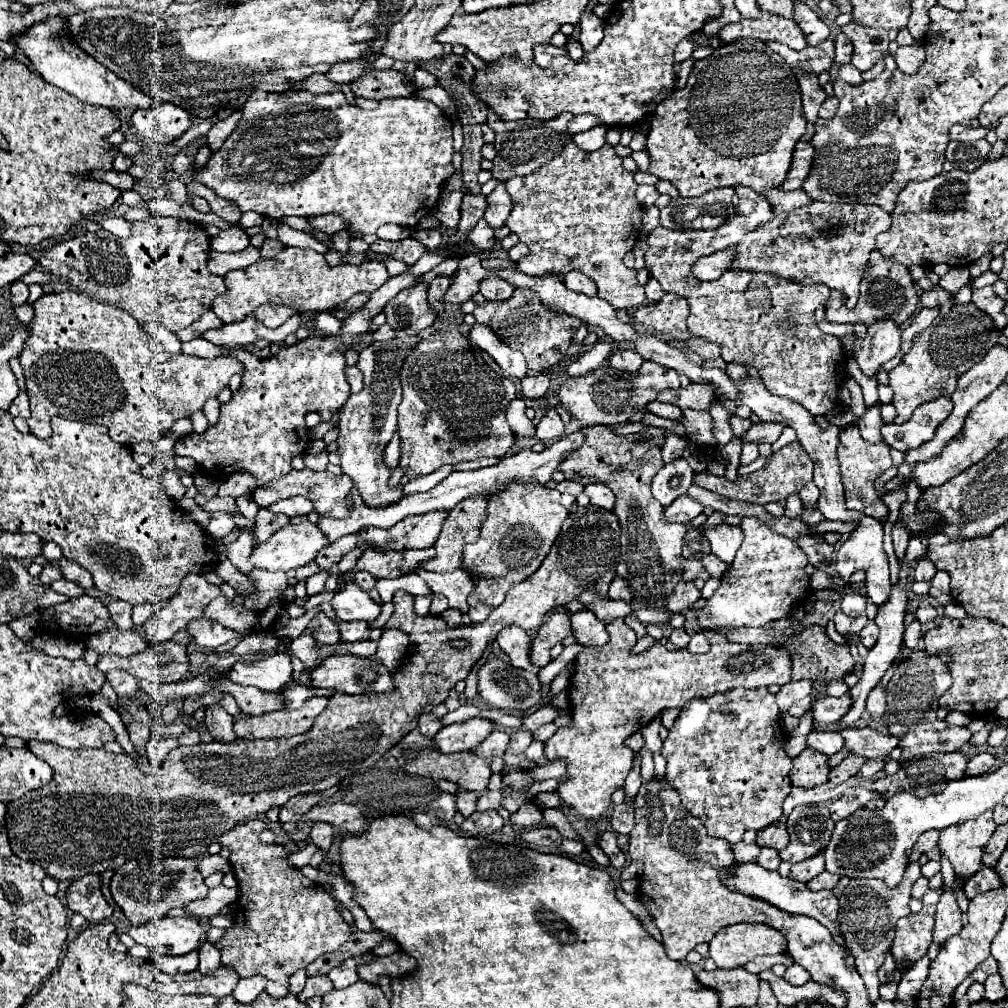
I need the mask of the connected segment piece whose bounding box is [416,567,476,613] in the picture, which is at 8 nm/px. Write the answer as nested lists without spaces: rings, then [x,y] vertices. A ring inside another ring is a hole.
[[[416,567],[416,571],[422,575],[422,579],[428,583],[428,587],[438,593],[444,595],[450,601],[450,607],[458,609],[460,613],[468,613],[468,597],[474,593],[476,585],[472,583],[472,577],[460,569],[460,571],[452,571],[452,573],[428,573]]]

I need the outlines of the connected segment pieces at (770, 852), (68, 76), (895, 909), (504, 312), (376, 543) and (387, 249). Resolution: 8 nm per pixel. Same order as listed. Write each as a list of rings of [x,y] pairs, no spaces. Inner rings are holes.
[[[768,847],[768,849],[762,849],[762,853],[758,855],[758,863],[764,867],[764,869],[770,869],[770,871],[776,871],[778,869],[778,865],[780,865],[780,853],[776,851],[776,849],[772,849],[772,847]]]
[[[54,17],[52,21],[44,21],[34,25],[34,29],[26,29],[24,35],[16,35],[14,41],[20,47],[20,51],[34,63],[34,69],[46,79],[50,85],[60,87],[62,91],[74,95],[82,103],[88,105],[100,105],[108,109],[148,109],[152,107],[154,99],[140,89],[136,89],[132,83],[112,75],[108,69],[104,69],[98,61],[92,61],[92,57],[80,53],[76,45],[64,37],[64,17]]]
[[[910,863],[904,871],[902,883],[894,889],[886,887],[884,881],[878,879],[850,879],[848,887],[840,895],[840,913],[838,913],[840,933],[844,933],[844,939],[848,941],[848,945],[852,945],[856,957],[856,969],[864,979],[872,1005],[876,1005],[878,1001],[878,985],[880,985],[878,969],[884,963],[884,953],[894,939],[896,921],[900,917],[910,915],[910,905],[908,905],[912,899],[910,887],[912,881],[916,881],[918,877],[920,877],[920,863]]]
[[[518,289],[514,291],[514,297],[510,301],[498,301],[498,303],[488,301],[484,305],[478,305],[474,309],[474,317],[478,323],[490,325],[500,339],[522,337],[520,351],[526,357],[528,375],[538,375],[538,373],[546,371],[548,367],[560,363],[570,347],[574,333],[582,325],[582,321],[560,317],[560,315],[544,309],[544,305],[540,305],[538,297],[532,297],[532,293],[520,293]]]
[[[432,511],[432,513],[424,513],[424,515],[406,517],[390,529],[364,527],[360,531],[360,537],[370,547],[386,547],[386,549],[432,547],[446,515],[448,515],[446,511]]]
[[[408,237],[408,239],[402,239],[402,241],[384,241],[384,239],[376,239],[372,245],[370,245],[372,251],[376,253],[386,253],[394,259],[400,259],[408,265],[414,265],[420,255],[426,251],[414,237]]]

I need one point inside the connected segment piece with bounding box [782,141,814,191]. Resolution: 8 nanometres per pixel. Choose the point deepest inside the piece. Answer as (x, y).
(804, 155)

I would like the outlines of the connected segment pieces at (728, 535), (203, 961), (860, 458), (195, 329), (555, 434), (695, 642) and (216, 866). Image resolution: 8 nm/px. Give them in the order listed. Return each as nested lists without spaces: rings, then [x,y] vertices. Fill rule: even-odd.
[[[722,523],[722,525],[716,525],[716,527],[704,529],[702,533],[708,537],[712,553],[716,557],[720,557],[724,563],[734,561],[734,555],[740,549],[740,541],[744,539],[740,527],[732,527],[732,525]]]
[[[208,941],[202,943],[202,947],[200,947],[200,967],[198,969],[202,973],[210,973],[218,965],[220,965],[220,951]]]
[[[850,425],[844,427],[840,433],[840,445],[838,445],[838,461],[840,461],[840,473],[842,473],[842,483],[844,483],[844,491],[846,491],[846,507],[848,509],[856,509],[864,515],[870,515],[878,521],[884,521],[888,515],[886,505],[882,503],[882,499],[878,497],[876,489],[874,489],[874,481],[892,465],[890,459],[890,447],[880,441],[876,445],[864,441],[860,437],[860,431]]]
[[[208,311],[208,313],[204,313],[200,319],[196,319],[190,327],[176,331],[176,337],[178,337],[180,341],[192,341],[192,339],[200,337],[200,333],[204,333],[204,331],[208,331],[208,329],[220,329],[220,325],[222,325],[222,321],[220,321],[212,311]]]
[[[550,409],[536,425],[536,437],[540,441],[556,441],[562,435],[564,435],[564,423],[556,413],[556,409]]]
[[[696,633],[696,635],[690,639],[690,643],[688,643],[686,649],[688,649],[690,653],[708,653],[710,641],[708,641],[708,637],[706,637],[704,633]]]
[[[204,855],[204,857],[196,859],[196,861],[198,861],[196,869],[200,871],[200,875],[202,875],[204,879],[206,879],[208,875],[216,873],[216,871],[220,871],[220,873],[228,873],[228,871],[230,871],[228,859],[222,859],[220,855]]]

